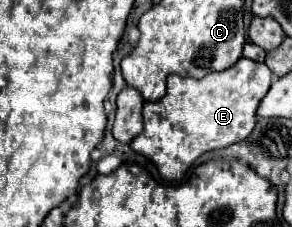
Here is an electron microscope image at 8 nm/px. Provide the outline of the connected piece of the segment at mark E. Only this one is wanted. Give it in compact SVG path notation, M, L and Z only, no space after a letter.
M241 57L237 65L221 73L209 73L203 79L179 75L167 77L167 93L155 103L143 107L143 131L129 147L155 163L159 175L167 181L181 181L191 163L201 153L229 147L251 135L259 101L271 87L273 73L265 63Z

